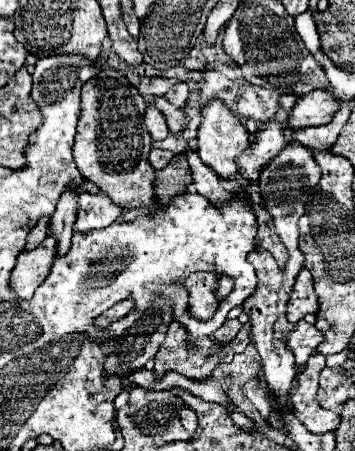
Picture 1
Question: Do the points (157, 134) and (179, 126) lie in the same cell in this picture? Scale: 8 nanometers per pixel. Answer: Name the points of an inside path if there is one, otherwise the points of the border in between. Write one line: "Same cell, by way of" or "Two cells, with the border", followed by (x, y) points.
Two cells, with the border (153, 102), (155, 107), (158, 107), (159, 111), (162, 111), (162, 114), (165, 116), (171, 133)

